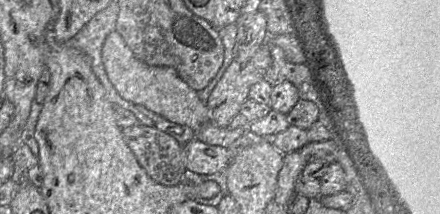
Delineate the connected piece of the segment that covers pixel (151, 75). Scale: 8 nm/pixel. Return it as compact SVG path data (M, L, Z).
M114 30L106 36L101 57L108 78L123 99L144 106L171 122L186 125L194 132L210 121L207 104L202 102L197 91L182 80L173 67L148 65L142 62L135 57L117 31Z

